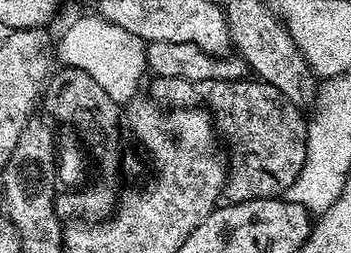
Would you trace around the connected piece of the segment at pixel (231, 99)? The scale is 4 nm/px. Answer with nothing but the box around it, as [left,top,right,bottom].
[148,77,307,203]

